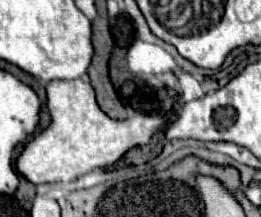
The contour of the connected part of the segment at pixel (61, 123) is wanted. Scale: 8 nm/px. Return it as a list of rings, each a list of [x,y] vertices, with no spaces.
[[[87,79],[51,81],[47,85],[47,107],[51,111],[51,125],[33,137],[17,157],[19,173],[35,185],[69,183],[93,169],[109,167],[129,149],[147,145],[151,137],[173,117],[171,111],[161,111],[159,115],[137,113],[129,119],[111,119],[99,109],[95,91]]]

